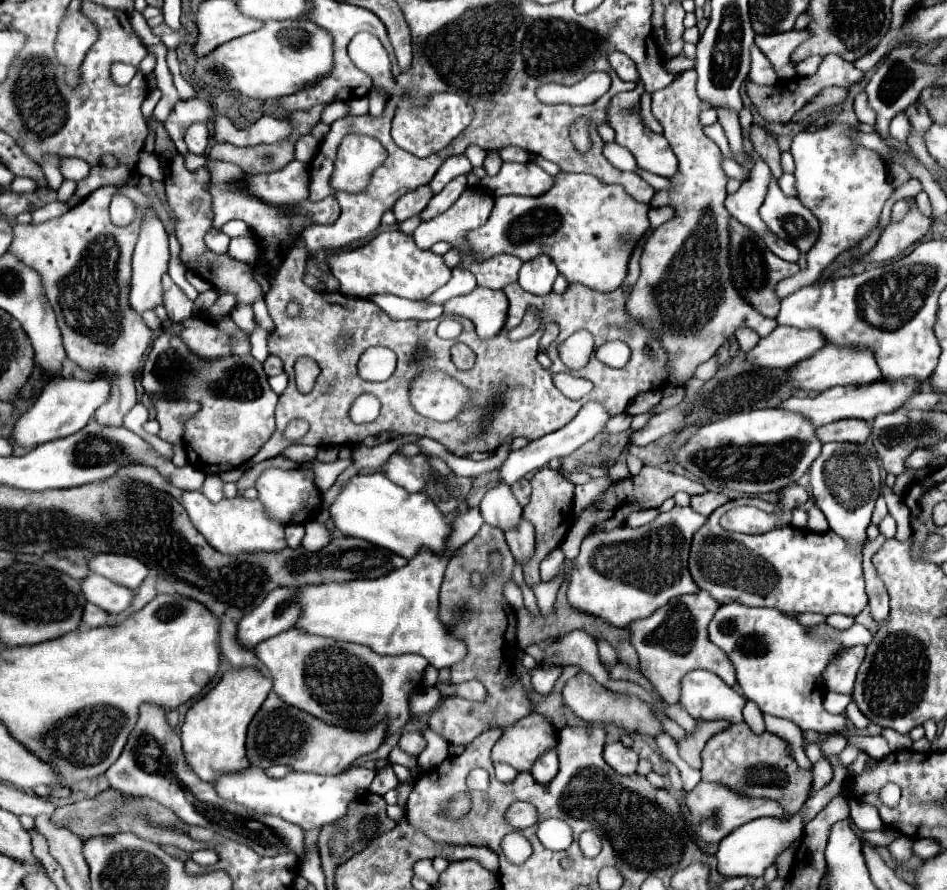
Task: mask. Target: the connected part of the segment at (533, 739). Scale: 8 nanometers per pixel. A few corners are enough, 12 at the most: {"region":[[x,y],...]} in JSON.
{"region":[[539,716],[501,726],[491,760],[529,772],[547,748],[549,730]]}

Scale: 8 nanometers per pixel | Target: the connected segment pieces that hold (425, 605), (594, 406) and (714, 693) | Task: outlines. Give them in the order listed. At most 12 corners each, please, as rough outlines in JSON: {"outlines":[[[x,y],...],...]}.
{"outlines":[[[449,554],[375,580],[305,584],[297,630],[419,654],[467,654],[437,618]],[[587,402],[567,426],[511,452],[507,484],[565,458],[601,434],[611,414]],[[717,674],[681,680],[681,704],[693,718],[743,722],[745,698]]]}

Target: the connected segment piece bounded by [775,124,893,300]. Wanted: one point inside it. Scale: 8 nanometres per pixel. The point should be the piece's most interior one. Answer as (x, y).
(845, 185)

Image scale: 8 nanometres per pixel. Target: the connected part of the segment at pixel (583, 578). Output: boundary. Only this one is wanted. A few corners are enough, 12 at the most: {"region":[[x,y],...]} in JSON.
{"region":[[675,506],[587,534],[567,602],[623,628],[699,592]]}

